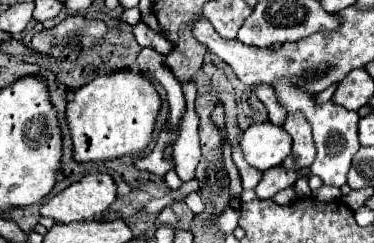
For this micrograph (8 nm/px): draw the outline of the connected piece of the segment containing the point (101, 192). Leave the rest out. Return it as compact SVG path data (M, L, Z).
M88 174L40 206L42 216L70 224L98 218L116 198L116 184L110 174Z

